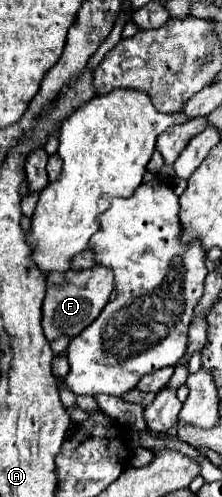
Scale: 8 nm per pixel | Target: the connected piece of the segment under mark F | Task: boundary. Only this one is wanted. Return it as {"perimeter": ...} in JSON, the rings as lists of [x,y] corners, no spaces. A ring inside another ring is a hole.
{"perimeter":[[[93,267],[85,271],[67,271],[67,275],[47,275],[47,293],[43,301],[43,331],[47,341],[61,335],[77,337],[107,305],[113,291],[113,273],[107,267]]]}

